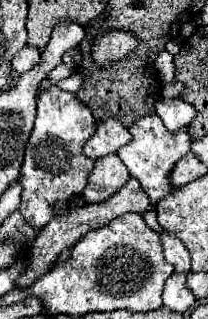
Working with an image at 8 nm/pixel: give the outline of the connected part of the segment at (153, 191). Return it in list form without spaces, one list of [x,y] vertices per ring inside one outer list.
[[[158,115],[142,117],[128,131],[132,135],[132,141],[128,145],[124,145],[124,147],[118,149],[118,157],[128,167],[130,177],[138,179],[140,185],[142,185],[142,189],[148,193],[148,197],[154,203],[158,203],[160,199],[164,199],[172,191],[168,175],[170,175],[174,163],[190,151],[192,139],[190,139],[190,135],[188,135],[186,129],[180,129],[176,133],[166,131],[166,127],[162,125],[162,119]]]

